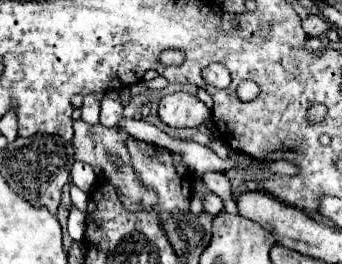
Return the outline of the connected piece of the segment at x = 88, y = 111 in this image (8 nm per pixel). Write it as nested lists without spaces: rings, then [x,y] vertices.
[[[91,92],[83,98],[83,114],[81,118],[87,122],[87,124],[97,124],[99,122],[99,112],[101,112],[101,100],[103,100],[103,92]]]

